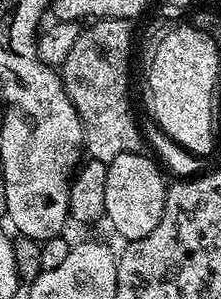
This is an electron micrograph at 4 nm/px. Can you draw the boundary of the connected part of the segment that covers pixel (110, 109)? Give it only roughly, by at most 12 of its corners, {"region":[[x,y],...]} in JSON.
{"region":[[130,18],[84,25],[61,67],[97,162],[144,149]]}

